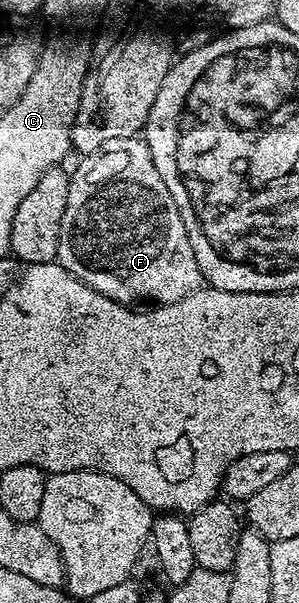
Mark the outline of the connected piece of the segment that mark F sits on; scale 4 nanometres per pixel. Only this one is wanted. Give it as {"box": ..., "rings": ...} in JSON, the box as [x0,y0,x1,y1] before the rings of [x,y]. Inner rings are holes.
{"box":[56,135,205,306],"rings":[[[139,135],[130,138],[113,138],[111,142],[102,142],[98,150],[87,153],[84,160],[76,169],[70,172],[70,198],[66,198],[66,214],[62,214],[62,230],[58,238],[58,254],[56,260],[74,278],[78,278],[86,286],[98,290],[111,300],[117,300],[119,304],[135,305],[135,300],[149,300],[152,306],[173,304],[190,294],[194,294],[205,283],[203,274],[200,273],[198,258],[194,258],[194,246],[190,246],[190,238],[186,234],[186,222],[182,222],[182,214],[178,214],[178,206],[174,206],[174,198],[170,198],[170,190],[166,190],[166,182],[162,182],[162,174],[158,174],[158,166],[154,166],[154,158],[150,154],[148,145]]]}

